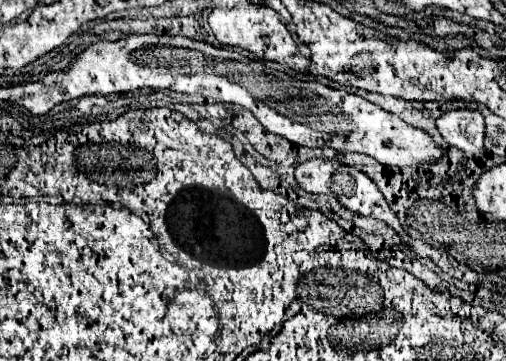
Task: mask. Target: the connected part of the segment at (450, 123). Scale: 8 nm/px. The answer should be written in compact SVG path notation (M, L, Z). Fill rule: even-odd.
M454 110L444 112L436 120L436 126L444 140L468 154L478 154L484 144L484 118L474 110Z

